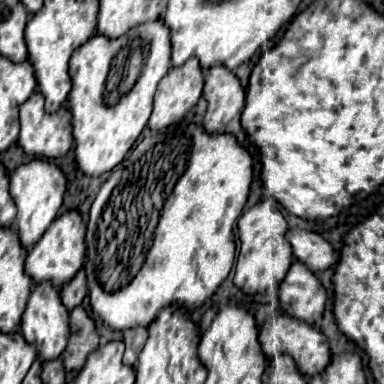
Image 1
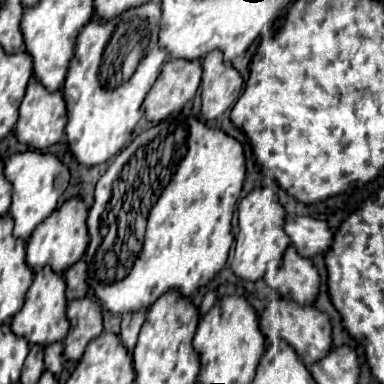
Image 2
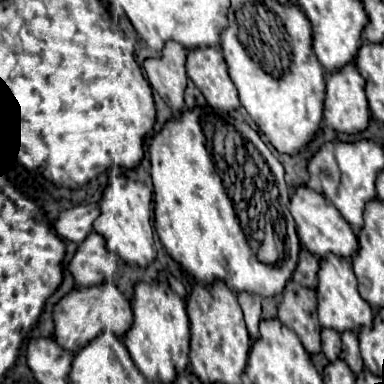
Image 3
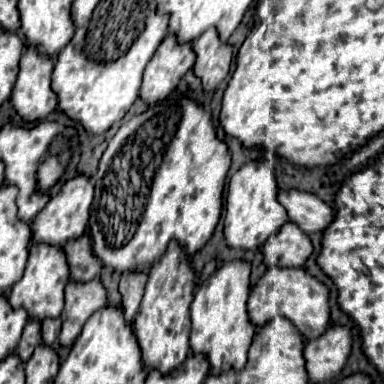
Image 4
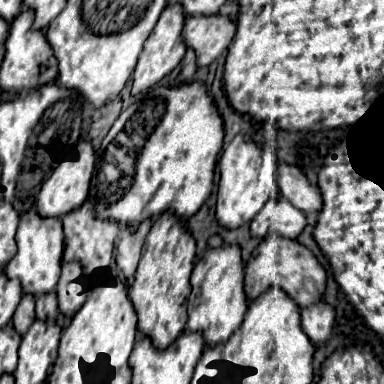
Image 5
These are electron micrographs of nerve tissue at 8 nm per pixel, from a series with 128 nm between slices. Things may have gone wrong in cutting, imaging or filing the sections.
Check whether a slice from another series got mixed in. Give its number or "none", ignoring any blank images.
none

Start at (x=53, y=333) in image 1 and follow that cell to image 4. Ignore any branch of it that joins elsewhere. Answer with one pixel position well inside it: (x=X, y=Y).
(x=41, y=293)

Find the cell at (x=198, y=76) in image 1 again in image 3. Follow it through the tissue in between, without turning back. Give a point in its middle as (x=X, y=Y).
(x=204, y=67)

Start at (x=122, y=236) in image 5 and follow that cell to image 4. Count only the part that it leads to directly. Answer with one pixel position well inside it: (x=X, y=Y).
(x=132, y=286)

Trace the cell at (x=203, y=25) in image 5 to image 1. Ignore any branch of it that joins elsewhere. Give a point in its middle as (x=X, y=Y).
(x=225, y=95)

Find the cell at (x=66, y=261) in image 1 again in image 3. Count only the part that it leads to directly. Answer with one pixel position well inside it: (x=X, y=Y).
(x=321, y=231)

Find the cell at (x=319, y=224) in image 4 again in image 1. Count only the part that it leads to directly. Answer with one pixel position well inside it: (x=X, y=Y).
(x=311, y=249)

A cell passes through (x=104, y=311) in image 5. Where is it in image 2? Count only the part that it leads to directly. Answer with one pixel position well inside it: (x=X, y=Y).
(x=105, y=375)

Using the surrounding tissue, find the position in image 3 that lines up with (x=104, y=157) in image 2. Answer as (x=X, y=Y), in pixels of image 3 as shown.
(x=279, y=157)

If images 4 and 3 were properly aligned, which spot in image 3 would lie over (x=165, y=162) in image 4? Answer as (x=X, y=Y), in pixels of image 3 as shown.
(x=218, y=162)

